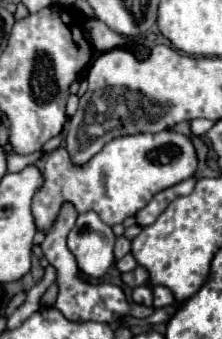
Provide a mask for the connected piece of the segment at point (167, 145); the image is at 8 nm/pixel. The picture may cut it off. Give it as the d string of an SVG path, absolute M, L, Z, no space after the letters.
M174 131L138 133L112 139L84 165L76 165L70 153L64 147L58 147L46 157L46 167L42 171L44 183L32 199L34 223L38 231L48 233L66 203L70 203L78 213L96 211L108 225L122 223L126 217L144 209L156 193L190 179L196 165L194 145L188 137Z

